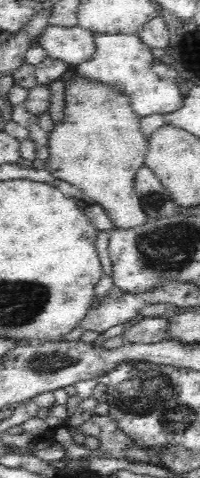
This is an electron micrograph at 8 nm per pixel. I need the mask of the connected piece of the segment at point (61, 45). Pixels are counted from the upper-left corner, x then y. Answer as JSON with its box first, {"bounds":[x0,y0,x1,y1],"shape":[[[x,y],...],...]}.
{"bounds":[38,25,96,67],"shape":[[[47,25],[38,37],[38,45],[46,50],[48,57],[62,61],[69,67],[92,61],[96,53],[94,34],[78,25],[76,27]]]}

